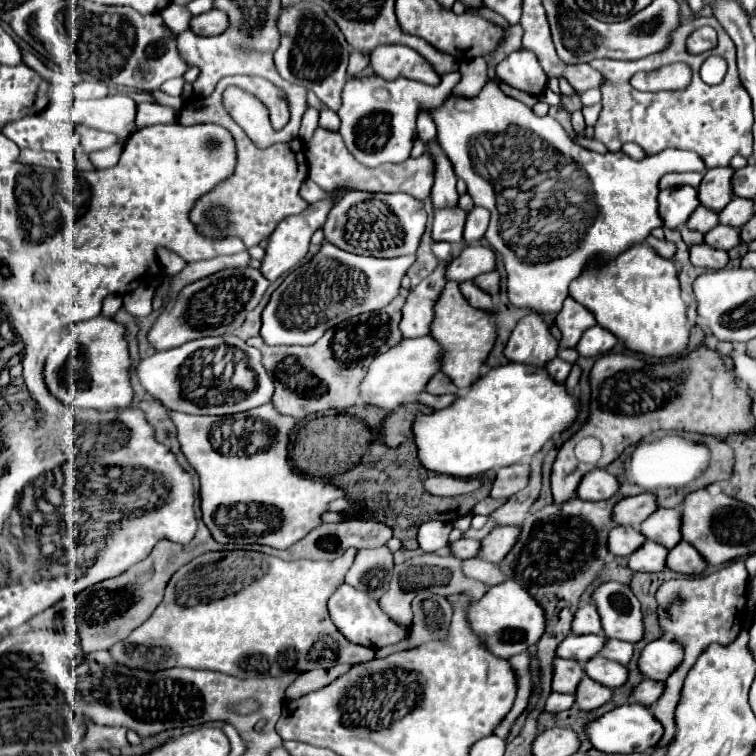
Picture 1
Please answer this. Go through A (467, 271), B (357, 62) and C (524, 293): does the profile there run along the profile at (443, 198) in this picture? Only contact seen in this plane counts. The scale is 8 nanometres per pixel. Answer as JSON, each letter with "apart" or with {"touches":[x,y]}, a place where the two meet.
{"A":"apart","B":"apart","C":{"touches":[447,157]}}

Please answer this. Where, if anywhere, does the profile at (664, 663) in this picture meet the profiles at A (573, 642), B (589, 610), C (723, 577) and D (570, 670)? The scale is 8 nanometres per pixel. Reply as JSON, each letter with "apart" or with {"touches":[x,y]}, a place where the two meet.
{"A":"apart","B":"apart","C":{"touches":[682,653]},"D":"apart"}

